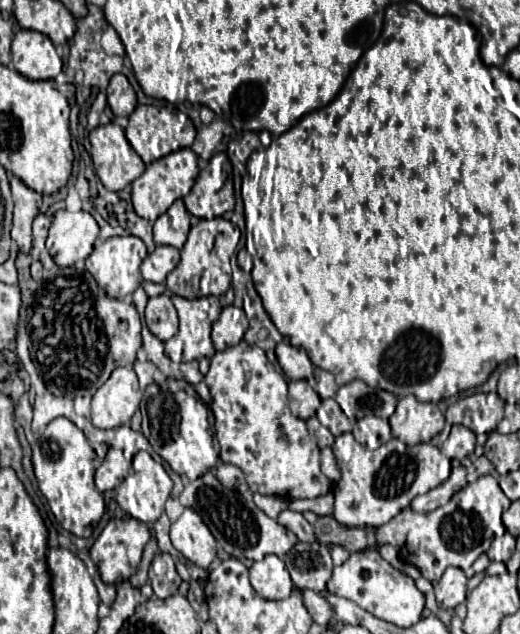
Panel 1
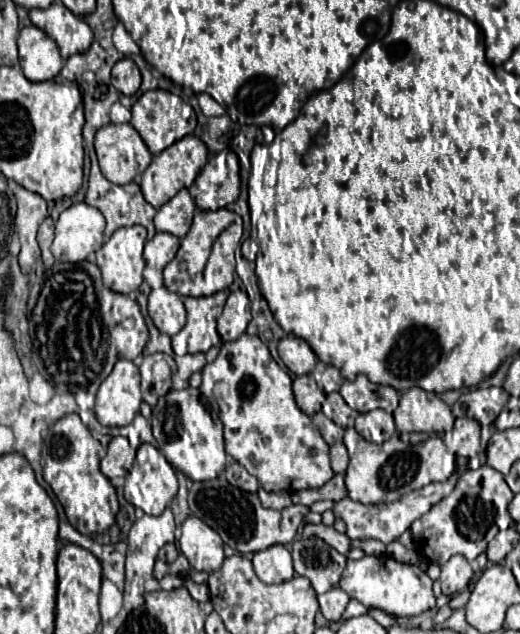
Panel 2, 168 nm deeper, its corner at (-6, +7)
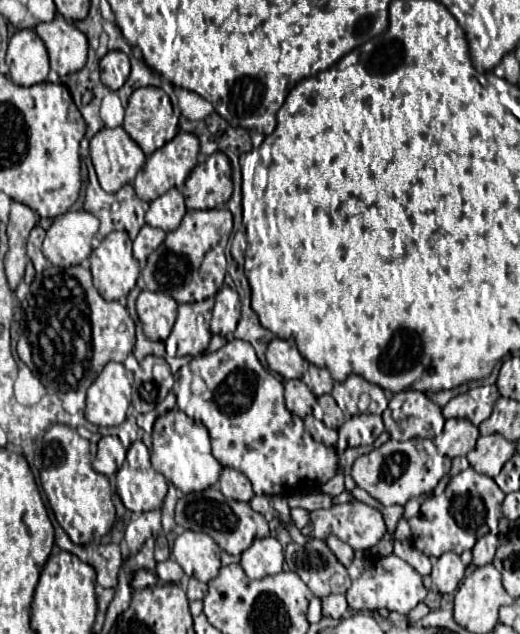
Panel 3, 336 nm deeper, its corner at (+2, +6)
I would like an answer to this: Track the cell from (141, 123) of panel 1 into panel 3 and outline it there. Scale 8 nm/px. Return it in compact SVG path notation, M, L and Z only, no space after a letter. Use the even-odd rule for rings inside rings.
M154 86L138 88L128 100L126 106L126 118L124 118L124 130L130 134L130 138L142 148L146 156L150 156L154 150L158 150L164 142L172 140L178 134L178 116L172 110L170 98Z

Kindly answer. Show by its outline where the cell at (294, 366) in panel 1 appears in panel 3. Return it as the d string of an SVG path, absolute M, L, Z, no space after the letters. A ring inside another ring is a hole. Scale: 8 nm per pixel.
M274 338L268 344L266 362L268 362L268 368L272 372L278 372L284 380L302 378L304 370L308 368L306 358L302 358L296 344L292 340L282 340L282 338Z

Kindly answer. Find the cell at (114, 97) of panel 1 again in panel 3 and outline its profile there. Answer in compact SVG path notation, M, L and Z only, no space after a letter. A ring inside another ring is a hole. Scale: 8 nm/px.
M108 52L100 62L102 84L110 90L120 90L130 76L130 62L124 52Z

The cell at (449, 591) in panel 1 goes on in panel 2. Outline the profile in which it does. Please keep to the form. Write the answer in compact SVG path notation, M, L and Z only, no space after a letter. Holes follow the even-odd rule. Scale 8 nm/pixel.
M462 555L450 557L450 559L442 565L442 573L440 573L442 593L448 595L448 597L454 595L454 593L460 593L462 589L468 587L472 575L474 575L474 571L472 571L470 563L466 561L466 557L462 557Z

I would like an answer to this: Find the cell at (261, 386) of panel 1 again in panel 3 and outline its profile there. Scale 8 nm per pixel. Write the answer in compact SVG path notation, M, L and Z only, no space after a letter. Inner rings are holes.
M230 340L220 350L212 354L202 354L192 358L190 364L182 366L176 376L176 400L178 408L190 418L202 420L212 438L212 454L222 466L240 470L252 482L256 494L292 494L308 488L316 488L332 478L338 468L338 454L334 448L318 444L304 430L302 418L288 412L284 406L284 385L274 374L270 374L258 360L250 342ZM200 378L204 382L204 392L192 392L192 382Z

